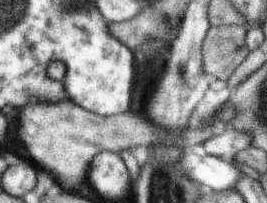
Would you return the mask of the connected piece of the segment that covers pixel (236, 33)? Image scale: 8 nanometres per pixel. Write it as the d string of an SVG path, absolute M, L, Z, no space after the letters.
M209 26L201 45L203 71L211 79L225 80L238 67L245 64L249 51L245 45L246 29L242 26Z

